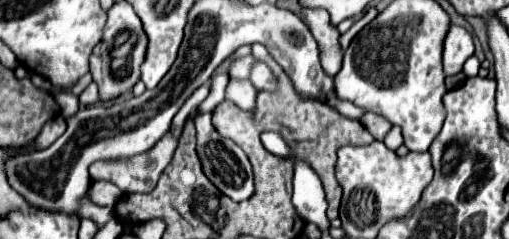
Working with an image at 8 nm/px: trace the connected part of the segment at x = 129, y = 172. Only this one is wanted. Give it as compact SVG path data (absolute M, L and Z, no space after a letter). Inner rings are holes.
M171 128L153 149L143 155L135 155L131 161L117 163L117 161L97 161L89 167L91 179L111 181L123 193L149 193L153 185L157 185L161 173L171 162L174 137Z

